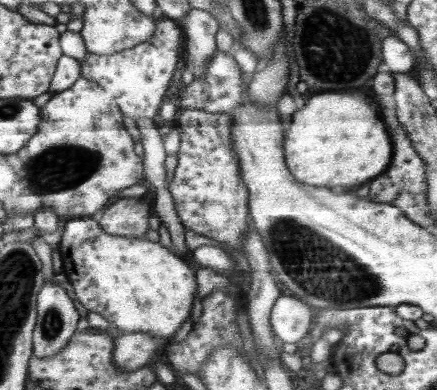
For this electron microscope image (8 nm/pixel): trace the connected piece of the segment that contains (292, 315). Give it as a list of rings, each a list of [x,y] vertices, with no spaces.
[[[291,293],[279,296],[270,312],[272,329],[283,343],[300,344],[309,332],[311,319],[311,306]]]

